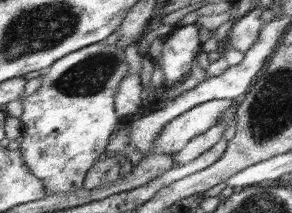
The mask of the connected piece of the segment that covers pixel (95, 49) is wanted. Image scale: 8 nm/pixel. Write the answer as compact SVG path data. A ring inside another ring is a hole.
M107 41L96 42L54 62L43 71L42 84L36 93L21 101L23 113L20 122L23 129L18 150L30 170L45 183L46 195L72 192L83 187L86 173L102 157L110 136L116 130L114 126L121 120L116 109L116 96L122 80L129 76L129 72L130 64L125 50L116 44L108 44Z

